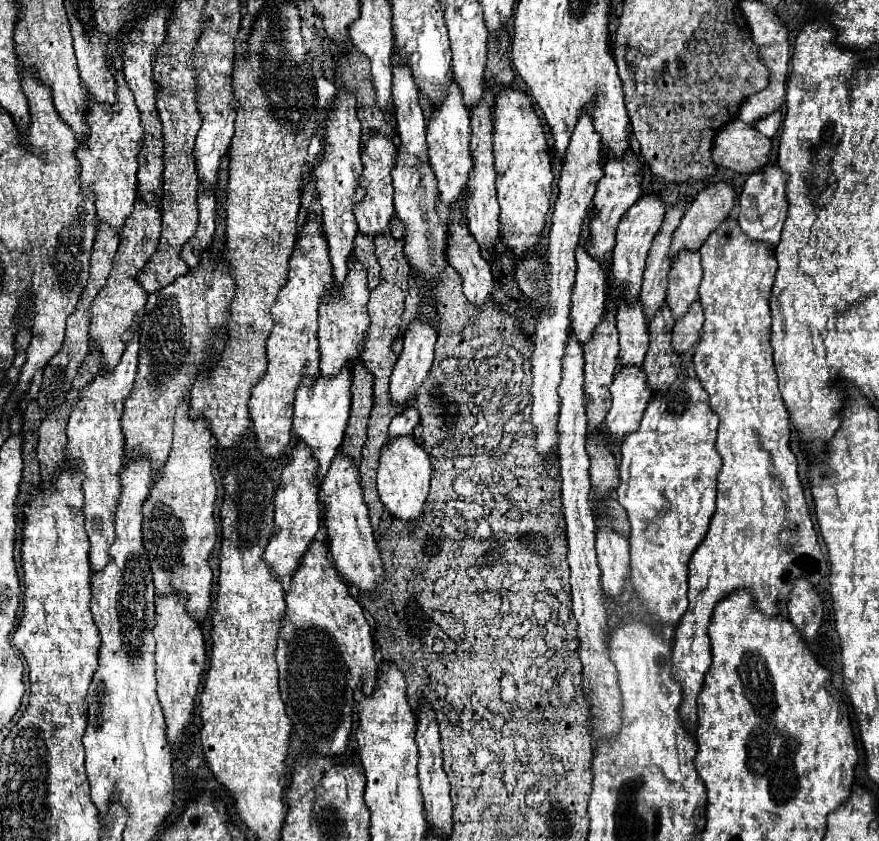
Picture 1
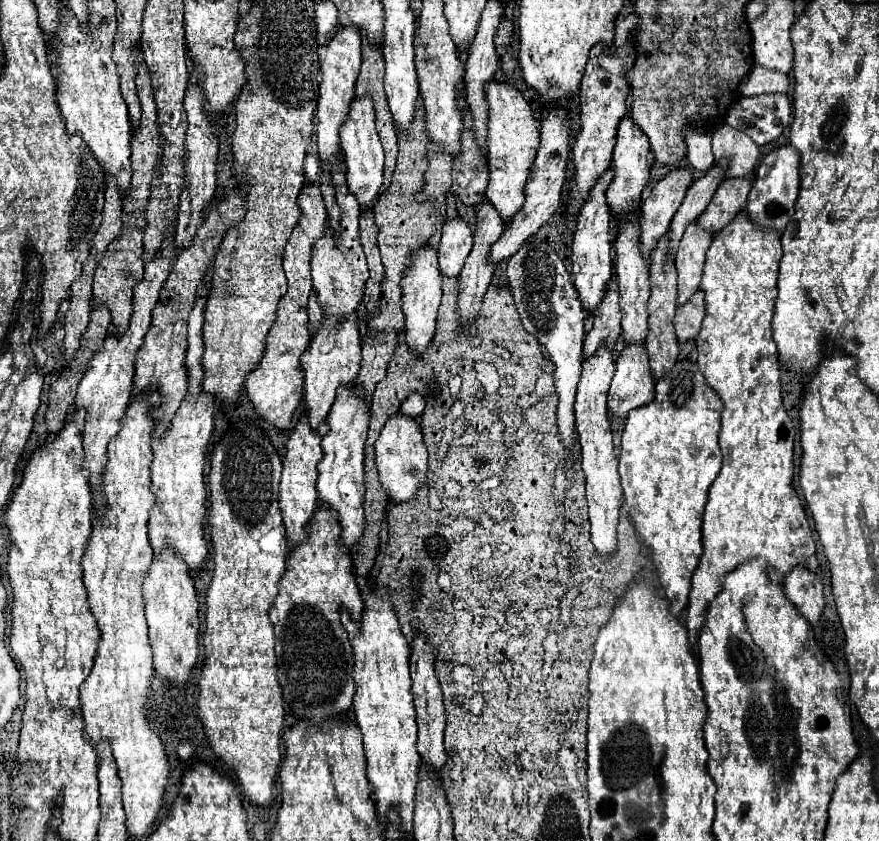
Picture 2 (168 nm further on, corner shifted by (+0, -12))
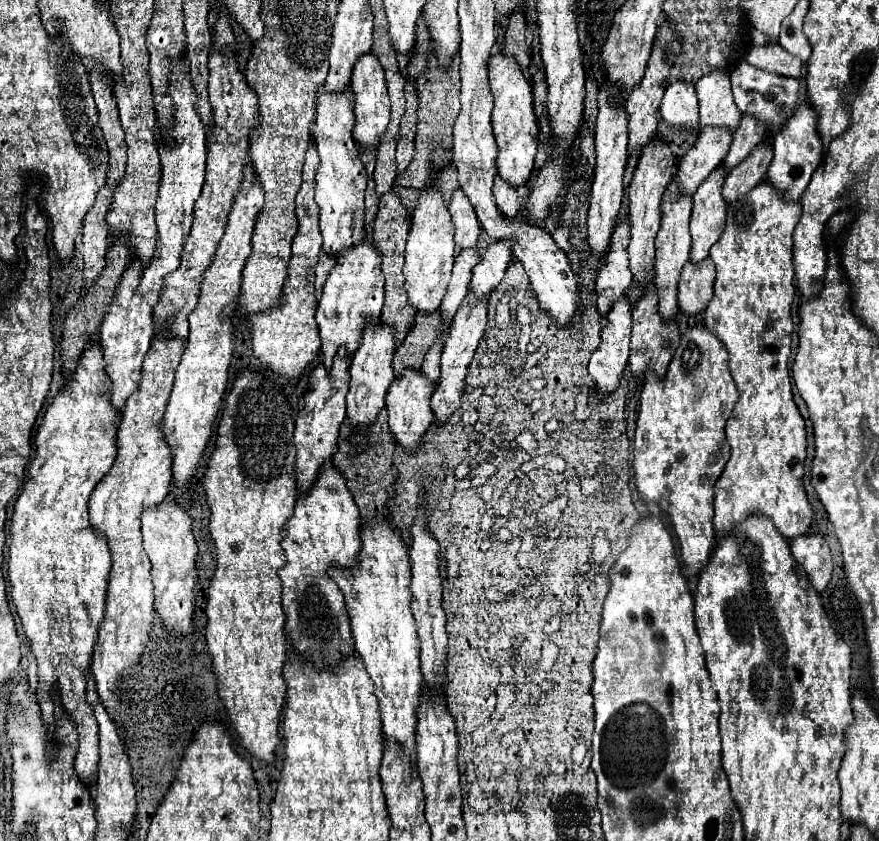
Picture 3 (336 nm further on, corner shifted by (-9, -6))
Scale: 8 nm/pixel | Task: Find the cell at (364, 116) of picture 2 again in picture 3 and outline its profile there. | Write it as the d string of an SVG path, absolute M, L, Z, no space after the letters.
M367 53L359 59L359 63L355 63L353 67L353 75L351 75L351 91L353 91L353 101L355 101L355 127L353 127L353 139L355 143L363 149L363 151L373 151L379 147L383 131L389 123L389 95L387 95L387 87L385 87L385 75L383 75L383 67L379 65L379 61Z

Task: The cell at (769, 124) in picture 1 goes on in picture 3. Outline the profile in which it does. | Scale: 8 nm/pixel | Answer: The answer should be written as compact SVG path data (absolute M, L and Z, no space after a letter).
M741 61L731 71L731 87L733 87L733 97L737 103L737 109L743 115L751 115L757 121L763 121L767 127L781 127L793 115L797 97L799 97L799 81L797 79L759 71L759 69L751 67L747 61Z

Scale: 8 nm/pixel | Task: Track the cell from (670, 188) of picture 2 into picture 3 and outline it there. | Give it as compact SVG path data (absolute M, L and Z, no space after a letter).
M703 127L695 145L679 159L673 181L677 183L677 195L695 195L697 187L715 171L729 151L733 133L719 127Z

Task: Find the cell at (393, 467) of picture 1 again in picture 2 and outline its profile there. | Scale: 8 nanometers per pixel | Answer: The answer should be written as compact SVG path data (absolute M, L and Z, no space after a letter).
M398 411L386 421L386 425L380 431L380 437L376 439L376 465L382 487L390 499L394 499L396 503L404 503L416 495L418 487L426 479L428 467L428 453L422 441L422 427L418 419L406 417Z

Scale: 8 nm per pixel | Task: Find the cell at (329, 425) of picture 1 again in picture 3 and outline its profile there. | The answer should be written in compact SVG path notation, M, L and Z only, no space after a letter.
M363 241L357 247L345 249L337 265L331 269L325 287L323 297L317 307L317 325L319 325L319 337L321 337L321 355L325 369L331 369L333 357L337 355L339 347L347 349L347 357L355 353L355 349L361 343L363 331L367 321L379 323L383 307L383 273L381 273L381 255L377 247L371 241Z

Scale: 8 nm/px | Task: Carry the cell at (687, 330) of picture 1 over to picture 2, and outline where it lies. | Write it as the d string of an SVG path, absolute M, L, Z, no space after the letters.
M698 289L684 305L678 305L674 317L674 329L678 341L690 341L698 335L704 319L704 291Z

